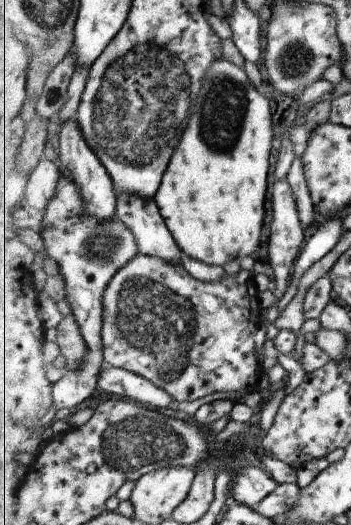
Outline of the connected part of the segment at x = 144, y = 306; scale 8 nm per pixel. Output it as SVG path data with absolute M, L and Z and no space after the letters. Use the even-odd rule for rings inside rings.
M136 256L105 289L102 332L105 363L149 379L177 401L202 399L216 391L258 391L255 385L264 374L254 345L254 335L262 321L258 295L252 269L240 268L236 275L226 274L221 280L205 282L194 277L183 265L158 256Z

